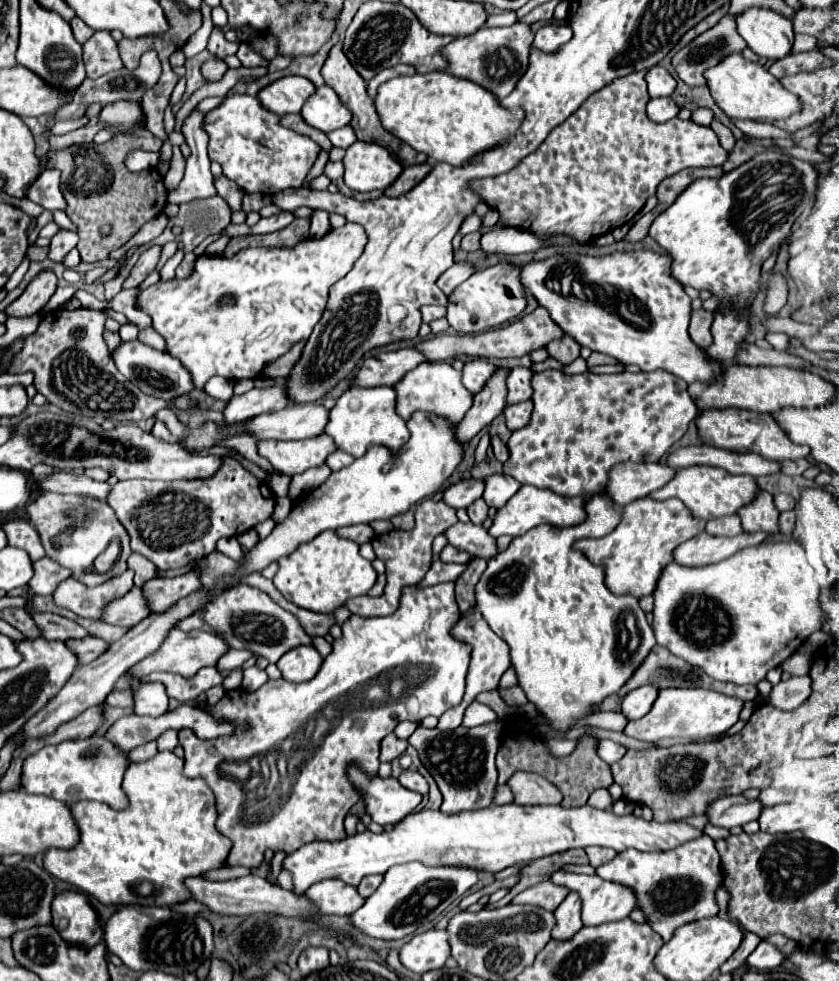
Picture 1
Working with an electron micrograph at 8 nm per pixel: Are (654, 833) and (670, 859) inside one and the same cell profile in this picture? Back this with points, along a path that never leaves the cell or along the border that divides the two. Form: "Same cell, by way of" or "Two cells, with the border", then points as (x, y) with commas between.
Two cells, with the border (616, 853), (631, 848), (639, 851), (672, 850), (677, 846), (683, 845), (685, 842), (704, 835)

